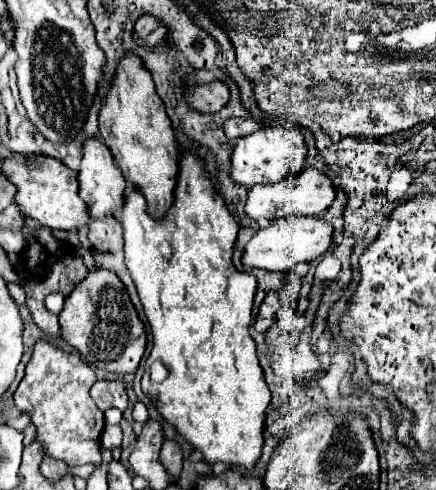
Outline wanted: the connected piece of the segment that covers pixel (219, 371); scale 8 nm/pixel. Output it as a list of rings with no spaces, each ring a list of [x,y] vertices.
[[[182,151],[180,155],[180,173],[174,197],[176,199],[168,215],[162,221],[156,221],[146,213],[146,199],[140,191],[128,187],[120,215],[124,227],[126,267],[138,289],[154,337],[154,347],[146,367],[154,361],[162,361],[168,369],[168,377],[162,383],[152,383],[146,369],[142,377],[142,391],[148,399],[152,399],[158,413],[176,429],[176,433],[202,455],[202,461],[208,465],[230,463],[252,473],[262,455],[266,409],[272,399],[258,361],[256,343],[248,333],[256,295],[256,277],[234,269],[232,251],[240,227],[228,213],[212,181],[206,177],[204,163],[190,151]]]

